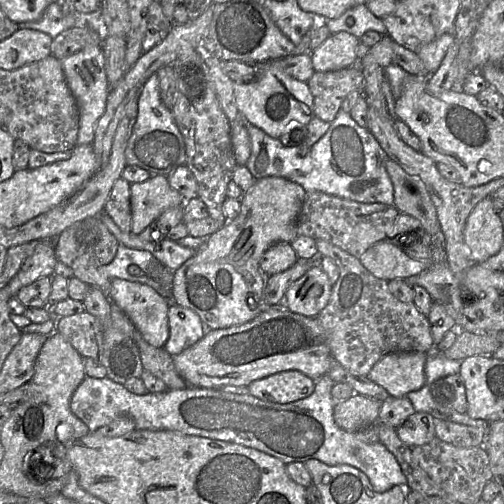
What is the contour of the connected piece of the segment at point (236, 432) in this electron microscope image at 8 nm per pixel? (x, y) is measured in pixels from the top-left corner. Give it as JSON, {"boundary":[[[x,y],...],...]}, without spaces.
{"boundary":[[[324,375],[315,383],[313,393],[303,399],[280,404],[261,400],[251,394],[234,394],[220,388],[201,388],[188,386],[181,390],[166,390],[161,393],[146,393],[136,395],[107,377],[98,379],[86,376],[73,393],[70,400],[70,410],[83,421],[90,433],[110,424],[119,417],[129,416],[135,422],[138,430],[171,430],[185,435],[201,436],[215,440],[241,444],[255,448],[280,459],[285,464],[291,462],[306,462],[317,459],[327,465],[347,464],[361,470],[369,478],[374,490],[385,492],[395,485],[407,487],[404,476],[396,458],[381,443],[365,443],[357,438],[356,432],[348,432],[340,428],[334,420],[335,401],[331,395],[333,380]]]}

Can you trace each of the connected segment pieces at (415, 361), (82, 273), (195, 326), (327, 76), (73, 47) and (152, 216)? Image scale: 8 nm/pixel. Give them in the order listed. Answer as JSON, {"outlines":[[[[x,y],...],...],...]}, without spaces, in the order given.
{"outlines":[[[[394,352],[383,356],[367,377],[383,387],[390,397],[404,397],[426,383],[424,367],[429,353]]],[[[98,216],[74,223],[53,240],[57,261],[70,267],[73,271],[73,277],[80,279],[90,287],[99,288],[105,294],[109,292],[111,279],[101,274],[97,268],[109,264],[114,259],[118,251],[118,245],[117,238]]],[[[174,302],[168,310],[168,325],[169,337],[163,348],[173,357],[198,342],[207,331],[198,314]]],[[[358,66],[337,71],[314,72],[307,81],[313,96],[314,116],[331,123],[347,95],[362,89],[364,76]]],[[[74,27],[58,34],[52,42],[51,54],[63,60],[86,46],[101,45],[102,39],[98,32],[89,27]]],[[[152,175],[141,183],[130,183],[131,230],[139,234],[163,212],[185,202],[164,175]]]]}

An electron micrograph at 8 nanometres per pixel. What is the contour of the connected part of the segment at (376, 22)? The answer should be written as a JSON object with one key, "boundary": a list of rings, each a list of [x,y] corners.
{"boundary":[[[366,4],[354,6],[338,18],[327,19],[325,24],[331,34],[344,31],[357,38],[361,38],[369,30],[374,30],[381,35],[387,34],[383,19],[373,15]]]}

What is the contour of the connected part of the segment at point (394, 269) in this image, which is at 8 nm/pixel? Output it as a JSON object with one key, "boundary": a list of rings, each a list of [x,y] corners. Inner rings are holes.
{"boundary":[[[386,241],[378,242],[370,247],[360,257],[360,262],[375,277],[387,282],[416,276],[432,265],[431,259],[429,261],[411,259],[404,248]]]}

